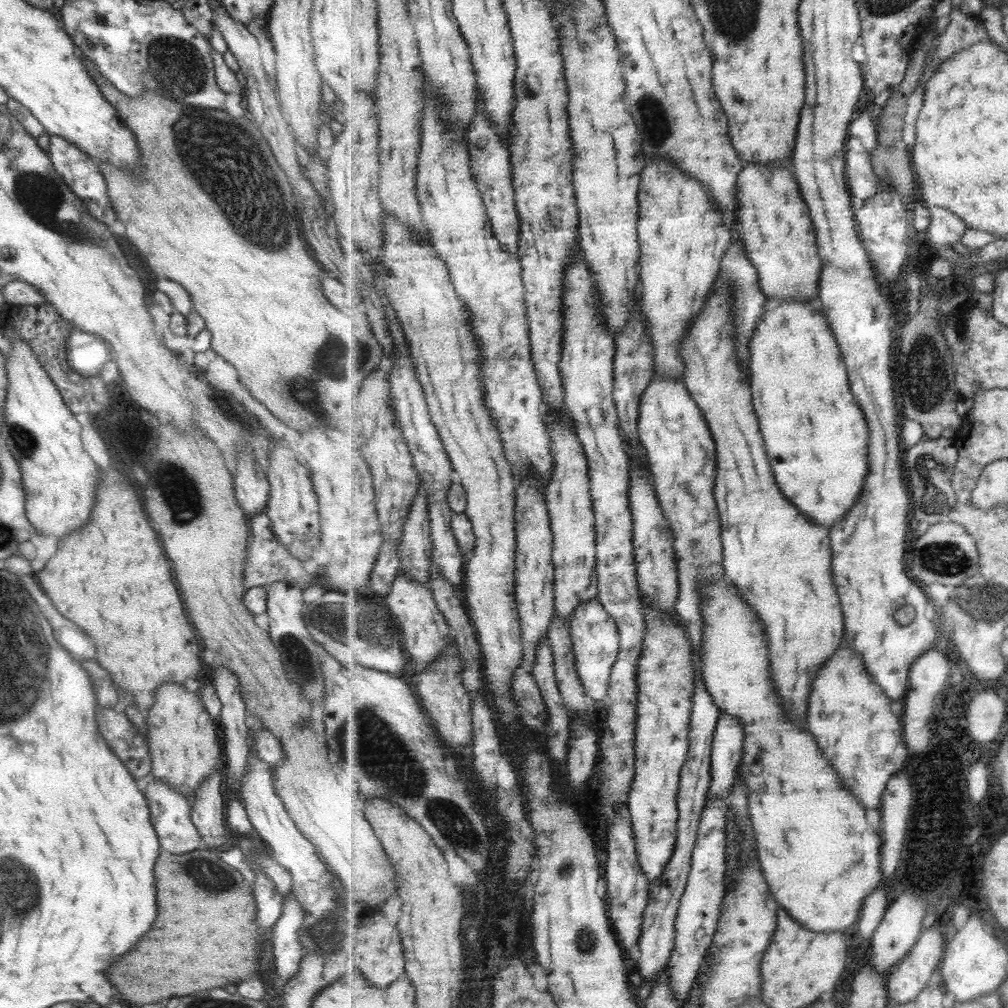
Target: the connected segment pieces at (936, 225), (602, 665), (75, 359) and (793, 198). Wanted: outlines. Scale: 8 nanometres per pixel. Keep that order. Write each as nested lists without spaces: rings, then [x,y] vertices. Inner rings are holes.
[[[933,206],[930,211],[930,227],[926,233],[931,242],[953,248],[952,244],[963,244],[969,226],[951,210]]]
[[[599,599],[588,600],[572,612],[570,620],[576,667],[587,696],[594,705],[607,703],[614,664],[620,655],[620,632],[616,620]]]
[[[79,329],[70,332],[65,345],[67,364],[83,377],[98,376],[102,366],[113,359],[105,340]]]
[[[745,162],[737,186],[741,198],[741,224],[737,224],[737,233],[741,233],[749,260],[761,276],[760,287],[764,293],[769,298],[797,297],[818,303],[824,261],[817,247],[812,214],[794,173],[787,167]]]

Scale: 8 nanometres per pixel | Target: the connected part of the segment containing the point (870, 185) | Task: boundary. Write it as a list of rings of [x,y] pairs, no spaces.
[[[850,136],[848,142],[848,177],[855,199],[859,203],[872,199],[879,189],[879,176],[874,171],[872,154],[866,149],[860,138]]]

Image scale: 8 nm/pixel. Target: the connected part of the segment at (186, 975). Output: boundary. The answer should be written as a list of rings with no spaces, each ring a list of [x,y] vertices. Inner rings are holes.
[[[219,848],[195,849],[183,854],[169,855],[161,853],[153,867],[155,884],[155,900],[157,900],[157,916],[153,920],[153,926],[145,936],[141,936],[131,952],[121,954],[107,970],[105,978],[119,990],[123,998],[127,998],[131,1004],[153,1004],[161,998],[171,996],[185,996],[209,988],[219,988],[225,984],[231,984],[235,980],[243,982],[249,976],[261,976],[263,970],[257,966],[259,953],[257,942],[261,938],[261,930],[254,923],[256,908],[249,883],[228,863],[220,858],[224,853]]]

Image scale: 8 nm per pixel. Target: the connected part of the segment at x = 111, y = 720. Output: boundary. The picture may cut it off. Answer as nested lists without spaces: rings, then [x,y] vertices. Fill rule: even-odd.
[[[95,708],[95,722],[112,754],[125,766],[134,779],[147,776],[151,769],[148,744],[135,732],[127,718],[117,709]]]

